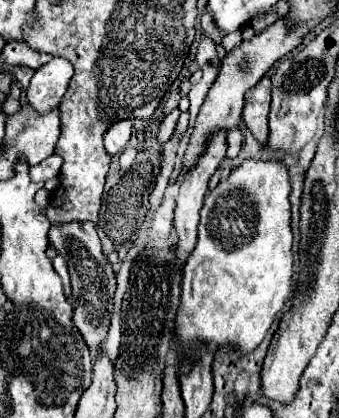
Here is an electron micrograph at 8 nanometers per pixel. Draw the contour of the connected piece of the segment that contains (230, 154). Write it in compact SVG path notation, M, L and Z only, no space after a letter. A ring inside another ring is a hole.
M236 128L236 130L228 132L228 136L226 136L226 158L230 158L230 160L236 158L238 152L240 152L240 144L242 144L240 130Z

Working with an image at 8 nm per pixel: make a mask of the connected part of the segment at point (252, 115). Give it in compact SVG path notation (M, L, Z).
M266 74L254 88L246 92L242 120L258 142L268 140L268 112L270 112L270 76Z

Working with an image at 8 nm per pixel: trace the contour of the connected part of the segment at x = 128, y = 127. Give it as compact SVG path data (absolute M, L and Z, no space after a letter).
M120 120L120 122L112 124L104 134L104 146L106 146L108 154L110 156L120 154L128 144L130 134L132 134L132 120Z

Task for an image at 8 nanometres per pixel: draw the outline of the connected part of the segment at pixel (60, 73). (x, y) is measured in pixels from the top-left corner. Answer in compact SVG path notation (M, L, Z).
M53 57L51 61L36 70L28 86L28 102L42 114L56 108L62 102L64 90L74 74L74 68L68 60Z

